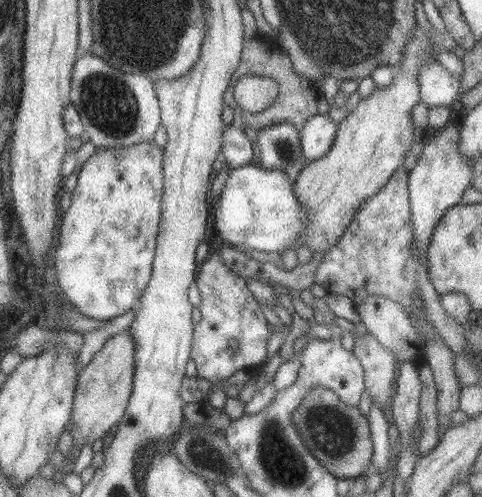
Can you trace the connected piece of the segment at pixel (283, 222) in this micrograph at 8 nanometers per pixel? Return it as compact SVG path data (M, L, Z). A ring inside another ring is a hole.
M252 164L229 169L213 216L213 226L228 246L278 254L292 246L307 222L305 209L299 205L283 171L265 170Z

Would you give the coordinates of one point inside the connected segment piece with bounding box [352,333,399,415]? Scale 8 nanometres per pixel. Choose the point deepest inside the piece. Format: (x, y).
(378, 365)

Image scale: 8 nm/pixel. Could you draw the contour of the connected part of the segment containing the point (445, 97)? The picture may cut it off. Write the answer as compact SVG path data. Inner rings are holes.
M436 61L425 62L417 70L419 101L425 107L447 107L458 100L458 76L451 74Z

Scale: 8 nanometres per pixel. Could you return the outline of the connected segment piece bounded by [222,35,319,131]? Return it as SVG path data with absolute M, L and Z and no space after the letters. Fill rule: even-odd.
M260 35L253 37L251 40L244 40L242 50L240 51L240 59L235 71L231 75L231 80L223 91L222 100L224 105L236 111L236 114L241 116L242 124L246 128L251 128L258 131L267 125L275 125L275 123L287 122L295 127L295 130L300 131L305 122L316 112L316 103L318 102L318 93L315 92L313 83L302 76L298 76L291 70L291 62L287 56L283 56L281 60L277 60L277 50L275 46L271 48L271 44L265 44L260 40ZM242 76L260 76L267 77L277 83L277 94L274 103L271 107L265 108L262 112L256 114L247 114L238 111L238 107L232 98L232 88L234 84Z

